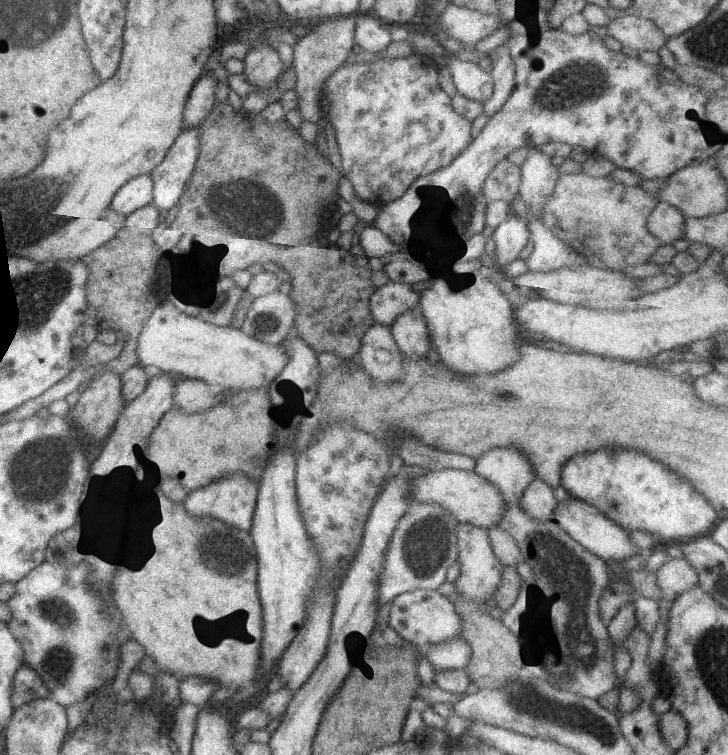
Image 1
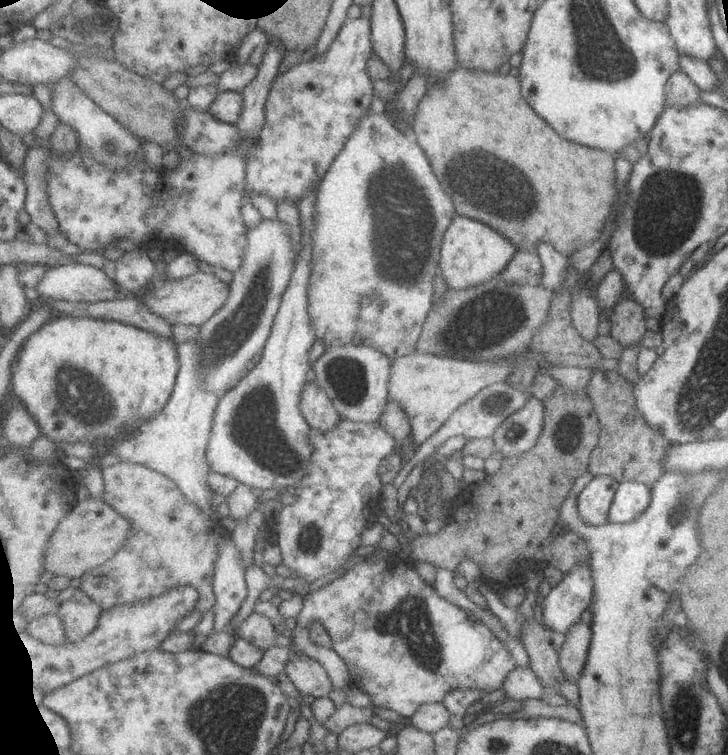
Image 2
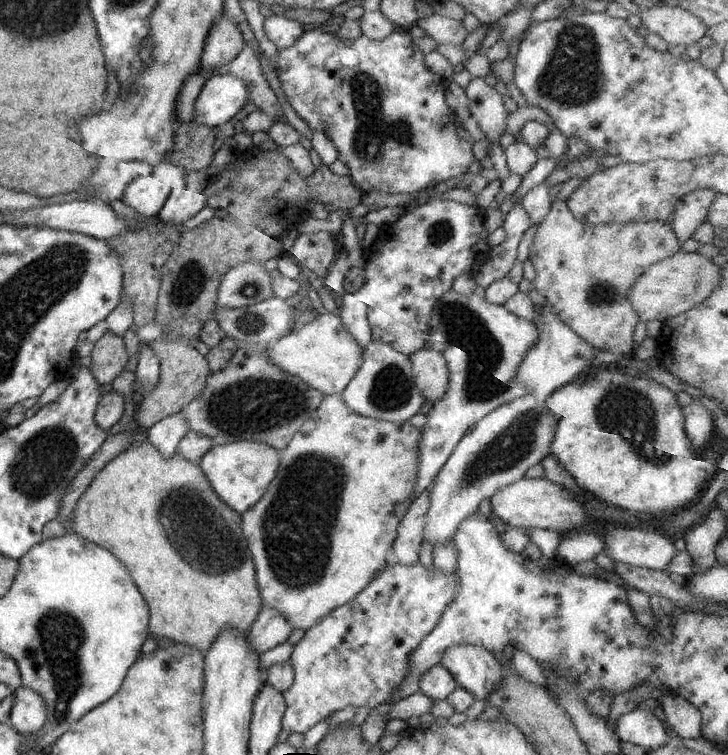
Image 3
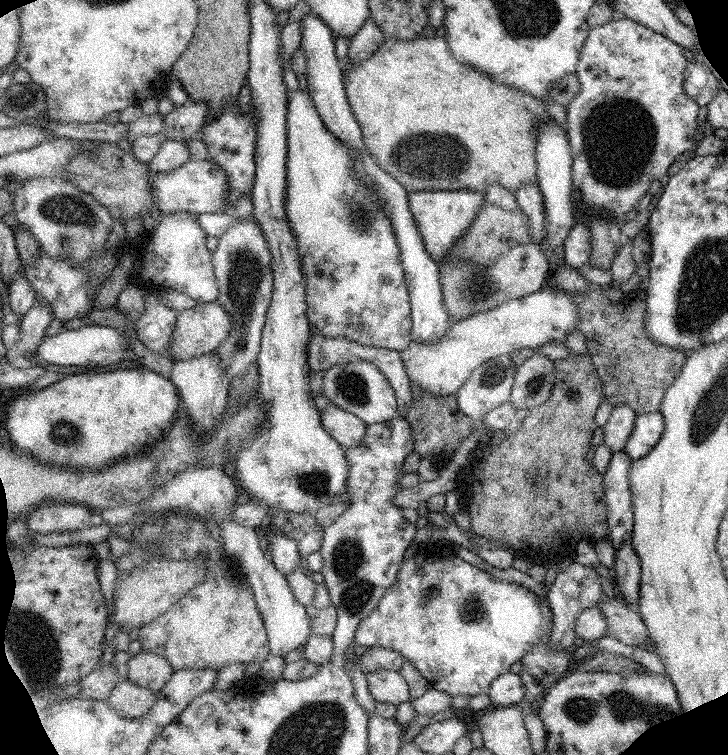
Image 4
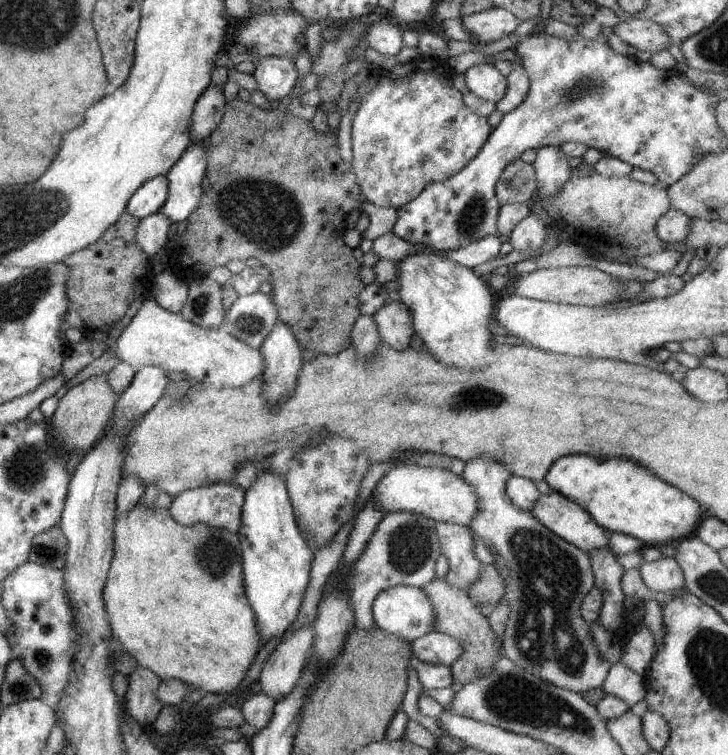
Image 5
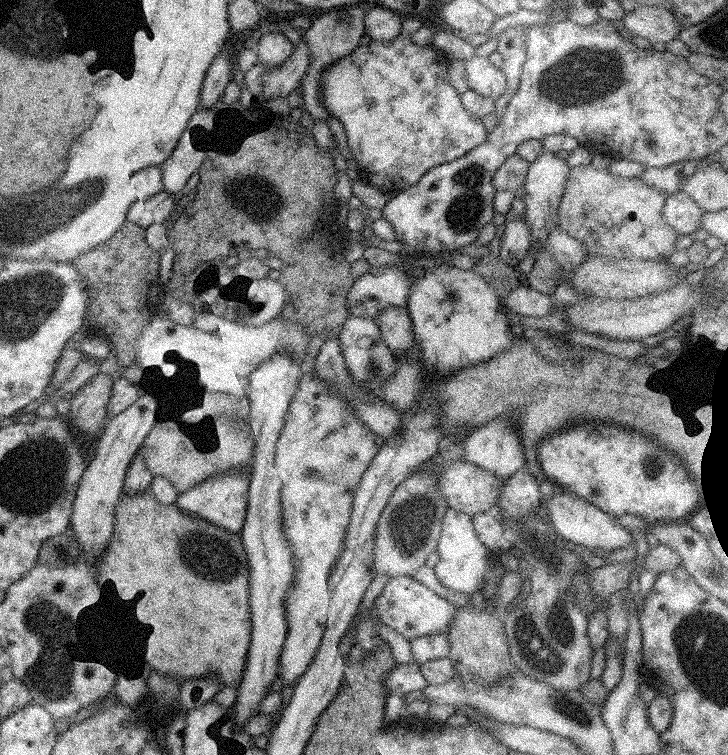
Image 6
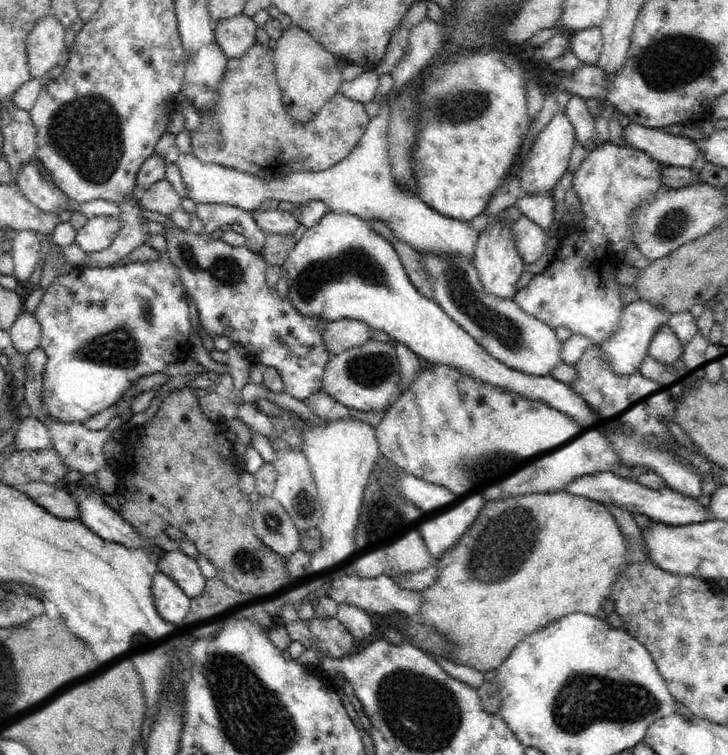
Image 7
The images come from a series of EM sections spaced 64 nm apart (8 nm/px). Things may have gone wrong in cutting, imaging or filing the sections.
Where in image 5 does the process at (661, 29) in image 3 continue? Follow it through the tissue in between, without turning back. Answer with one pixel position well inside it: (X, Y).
(644, 35)

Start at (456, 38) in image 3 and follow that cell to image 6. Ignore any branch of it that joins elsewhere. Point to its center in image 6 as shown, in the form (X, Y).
(464, 13)

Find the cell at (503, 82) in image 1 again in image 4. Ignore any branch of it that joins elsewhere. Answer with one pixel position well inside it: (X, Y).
(385, 738)

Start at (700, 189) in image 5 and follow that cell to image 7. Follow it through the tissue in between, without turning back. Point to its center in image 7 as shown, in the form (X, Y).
(227, 3)

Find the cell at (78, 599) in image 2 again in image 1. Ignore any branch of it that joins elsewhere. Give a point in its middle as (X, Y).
(664, 223)

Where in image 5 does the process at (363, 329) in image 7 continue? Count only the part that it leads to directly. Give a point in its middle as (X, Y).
(394, 322)

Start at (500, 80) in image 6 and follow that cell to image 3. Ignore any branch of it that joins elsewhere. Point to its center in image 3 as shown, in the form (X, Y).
(484, 104)

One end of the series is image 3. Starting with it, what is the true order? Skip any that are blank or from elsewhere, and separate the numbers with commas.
3, 2, 7, 4, 6, 1, 5

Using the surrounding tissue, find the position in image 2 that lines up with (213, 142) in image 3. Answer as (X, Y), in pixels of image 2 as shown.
(558, 564)

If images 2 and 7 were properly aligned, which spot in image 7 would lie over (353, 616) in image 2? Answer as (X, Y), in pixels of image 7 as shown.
(145, 293)

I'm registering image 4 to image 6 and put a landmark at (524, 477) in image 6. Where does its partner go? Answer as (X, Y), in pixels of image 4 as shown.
(167, 358)

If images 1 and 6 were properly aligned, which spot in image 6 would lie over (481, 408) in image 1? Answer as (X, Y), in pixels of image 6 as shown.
(463, 395)

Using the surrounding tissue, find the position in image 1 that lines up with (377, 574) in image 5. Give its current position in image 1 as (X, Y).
(391, 576)

